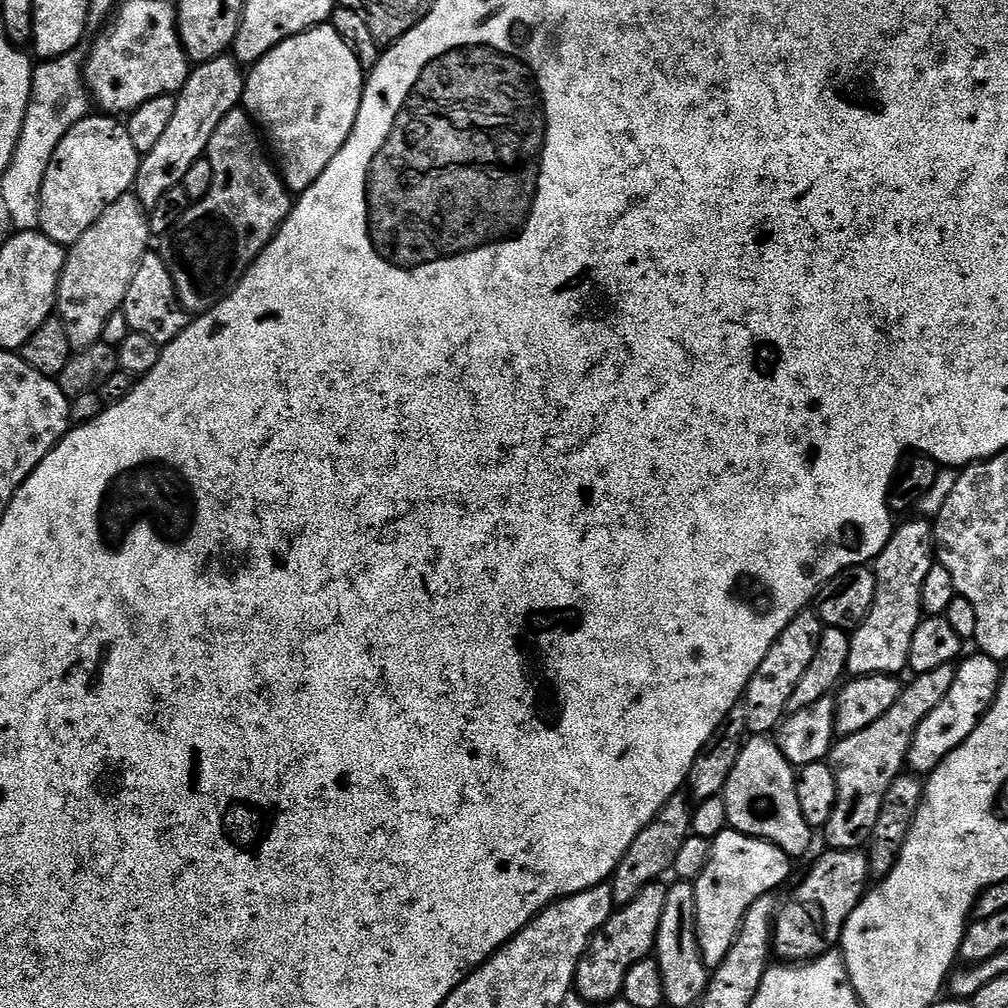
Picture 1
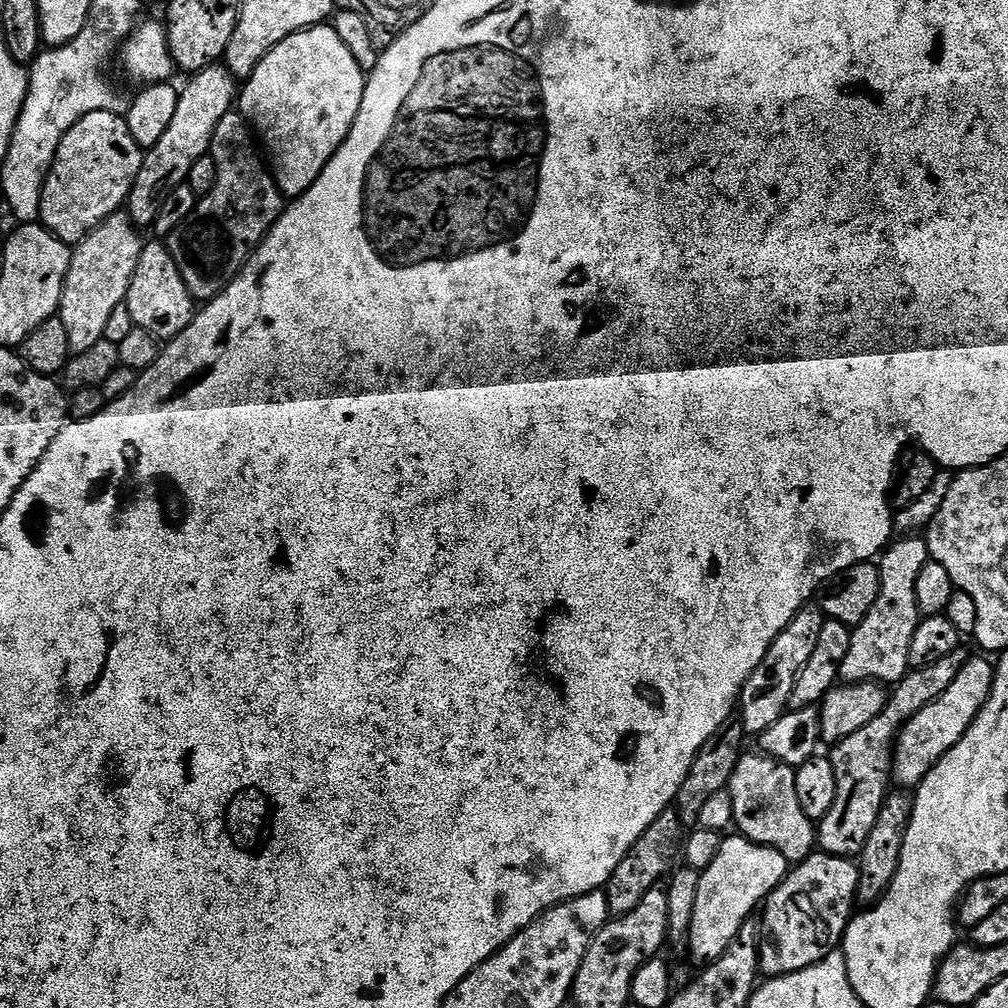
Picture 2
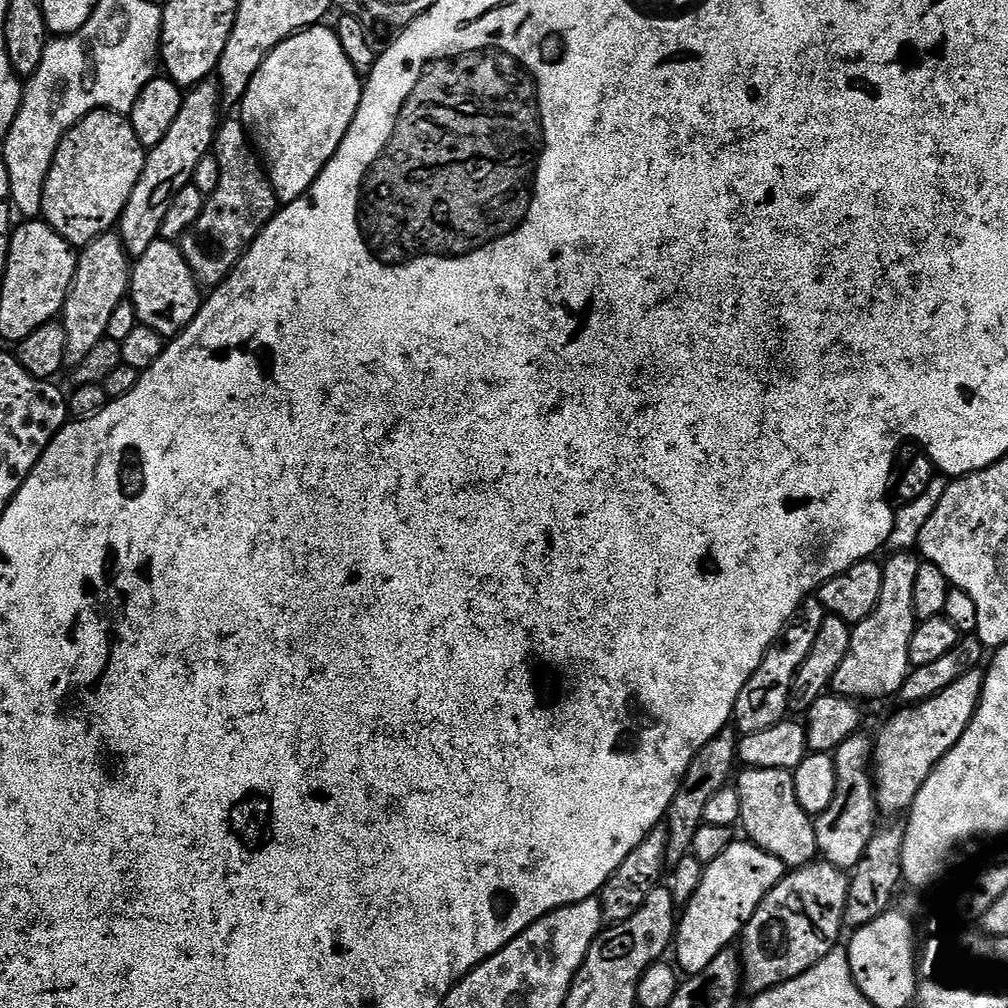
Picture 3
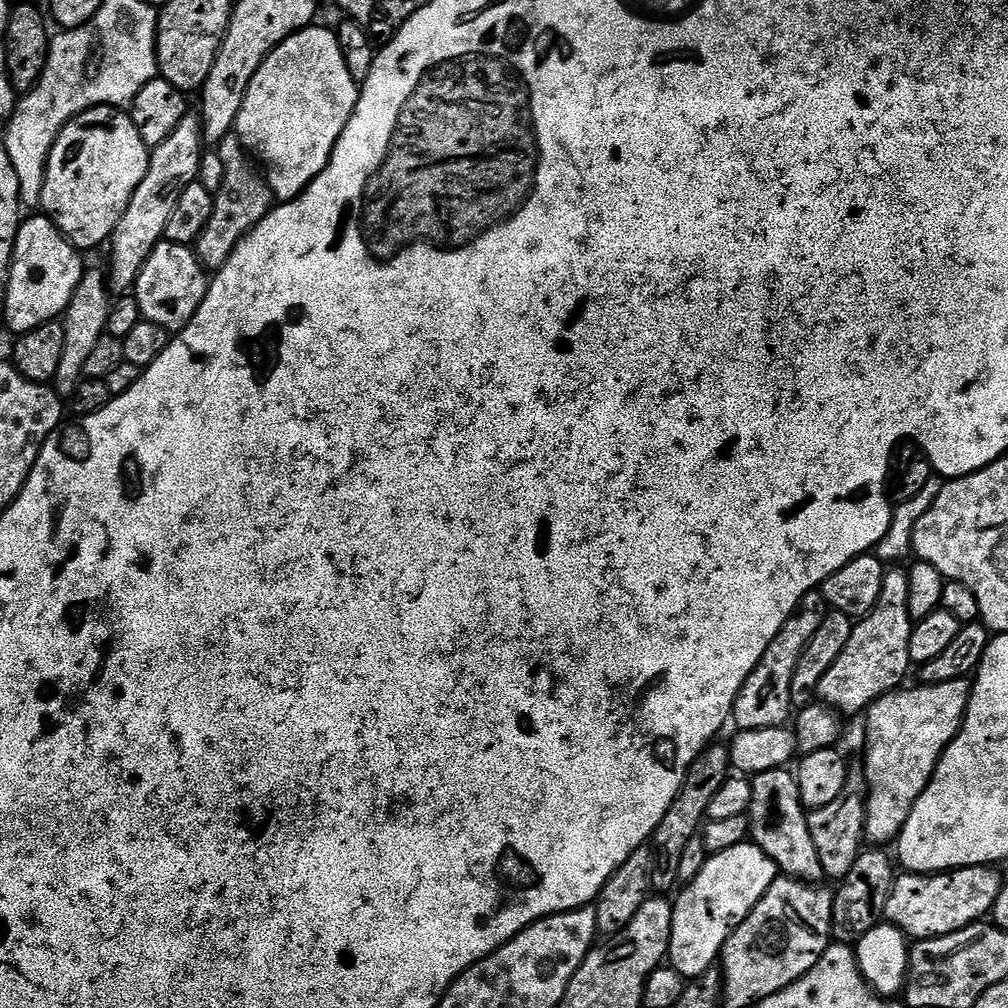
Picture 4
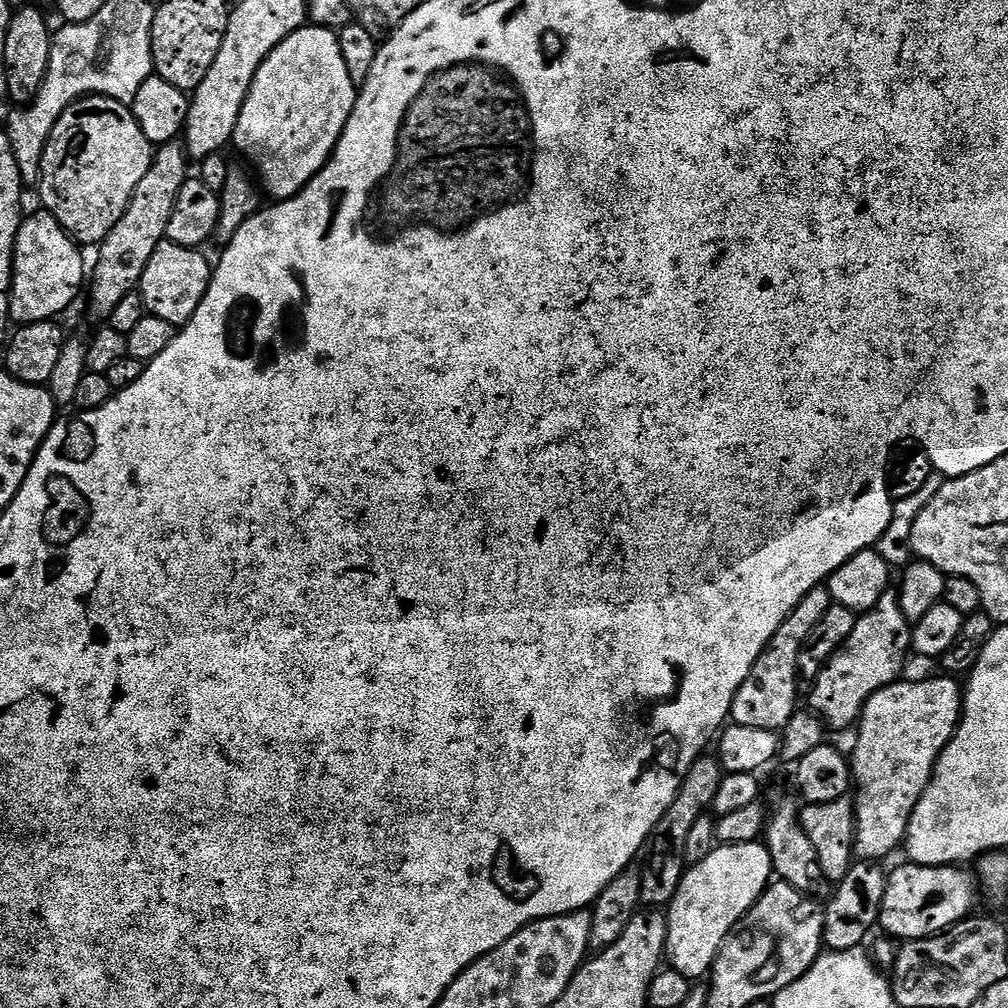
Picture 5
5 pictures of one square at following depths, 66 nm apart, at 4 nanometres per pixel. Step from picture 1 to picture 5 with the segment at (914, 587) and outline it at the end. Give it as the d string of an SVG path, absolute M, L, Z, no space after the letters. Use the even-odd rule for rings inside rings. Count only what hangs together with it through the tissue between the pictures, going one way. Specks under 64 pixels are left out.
M889 590L878 598L878 606L857 619L850 638L839 648L810 685L811 711L815 712L829 729L848 728L857 723L866 702L880 688L901 679L904 663L910 657L912 629L900 609L899 591Z

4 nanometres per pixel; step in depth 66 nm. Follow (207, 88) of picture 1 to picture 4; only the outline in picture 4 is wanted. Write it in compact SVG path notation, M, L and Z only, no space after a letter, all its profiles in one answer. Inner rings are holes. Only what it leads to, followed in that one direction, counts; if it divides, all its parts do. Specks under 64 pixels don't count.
M192 110L185 114L182 122L178 122L166 142L151 149L146 178L138 182L138 190L134 190L134 198L130 198L130 206L126 206L126 214L122 214L118 226L112 232L112 253L106 263L106 284L113 293L124 294L135 289L138 274L142 266L146 266L146 258L150 258L154 246L164 239L166 222L170 222L170 214L174 214L174 206L182 190L186 190L188 184L197 183L200 157L205 151L206 141L200 117Z

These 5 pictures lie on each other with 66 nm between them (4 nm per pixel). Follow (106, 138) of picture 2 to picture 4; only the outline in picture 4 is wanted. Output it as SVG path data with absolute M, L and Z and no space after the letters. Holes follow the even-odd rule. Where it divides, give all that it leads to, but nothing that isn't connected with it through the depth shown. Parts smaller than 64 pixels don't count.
M99 104L96 108L78 113L56 136L48 155L48 169L40 199L43 215L54 221L56 229L78 250L107 245L122 214L126 214L126 206L130 206L130 198L134 198L134 190L138 190L138 182L146 178L149 155L149 146L142 142L142 134L138 134L127 111Z

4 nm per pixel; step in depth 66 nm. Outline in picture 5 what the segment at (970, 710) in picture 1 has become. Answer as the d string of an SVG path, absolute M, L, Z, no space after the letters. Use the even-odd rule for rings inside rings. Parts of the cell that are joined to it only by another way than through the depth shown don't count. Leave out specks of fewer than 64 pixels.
M939 674L933 680L907 680L901 678L895 684L880 688L866 702L864 711L860 713L858 721L858 729L860 733L856 736L856 749L850 752L850 763L852 766L852 778L854 781L854 803L856 806L856 847L855 855L864 862L880 862L883 856L888 856L896 847L905 843L908 834L908 823L914 814L914 806L918 806L918 802L922 798L922 794L926 790L926 786L932 780L932 769L936 766L936 760L940 756L940 751L952 741L952 736L956 733L956 727L960 725L960 717L964 706L964 694L962 684L959 679L953 678L948 674Z

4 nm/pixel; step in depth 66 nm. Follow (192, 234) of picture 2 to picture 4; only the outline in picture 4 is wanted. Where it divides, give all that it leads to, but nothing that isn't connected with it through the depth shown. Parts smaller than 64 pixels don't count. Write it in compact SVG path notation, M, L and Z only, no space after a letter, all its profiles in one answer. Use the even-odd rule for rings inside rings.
M230 134L220 141L218 151L224 163L222 186L212 197L210 218L194 245L196 256L208 270L220 269L230 258L240 239L251 228L258 226L258 222L262 222L262 218L266 218L266 214L274 207L272 187L268 185L261 169L250 159L250 153L243 142L236 135Z

